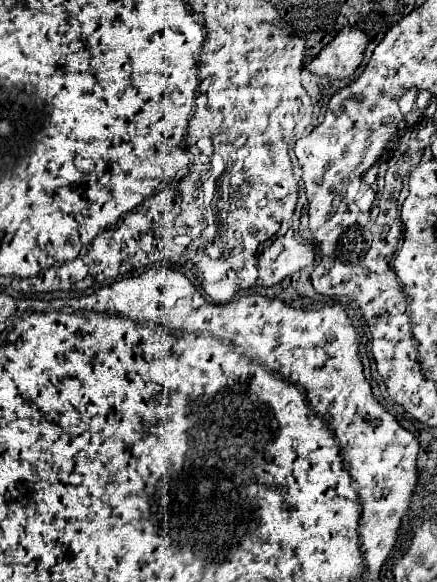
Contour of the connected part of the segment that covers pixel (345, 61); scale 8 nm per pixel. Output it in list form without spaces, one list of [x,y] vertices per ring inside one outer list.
[[[345,26],[327,46],[323,46],[323,50],[309,64],[309,70],[333,80],[349,78],[361,64],[367,42],[369,38],[363,30],[355,26]]]

